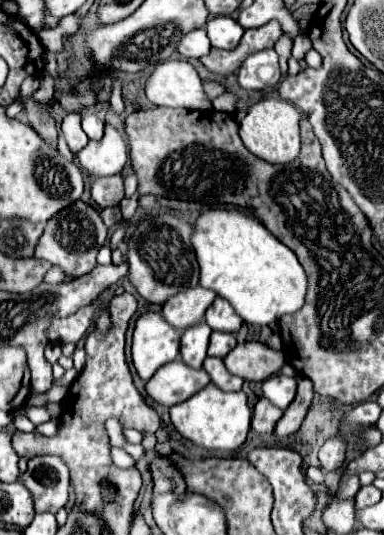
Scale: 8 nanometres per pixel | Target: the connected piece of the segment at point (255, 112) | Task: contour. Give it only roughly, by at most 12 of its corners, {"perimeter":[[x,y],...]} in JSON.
{"perimeter":[[262,98],[240,120],[244,146],[270,164],[300,152],[300,110]]}

